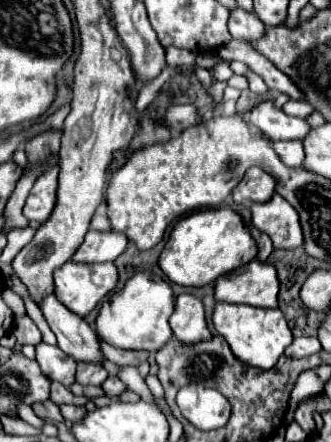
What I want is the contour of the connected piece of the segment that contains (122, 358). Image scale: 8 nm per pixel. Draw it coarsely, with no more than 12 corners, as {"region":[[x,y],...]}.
{"region":[[103,339],[103,357],[117,365],[135,365],[147,359],[145,351],[111,347]]}

